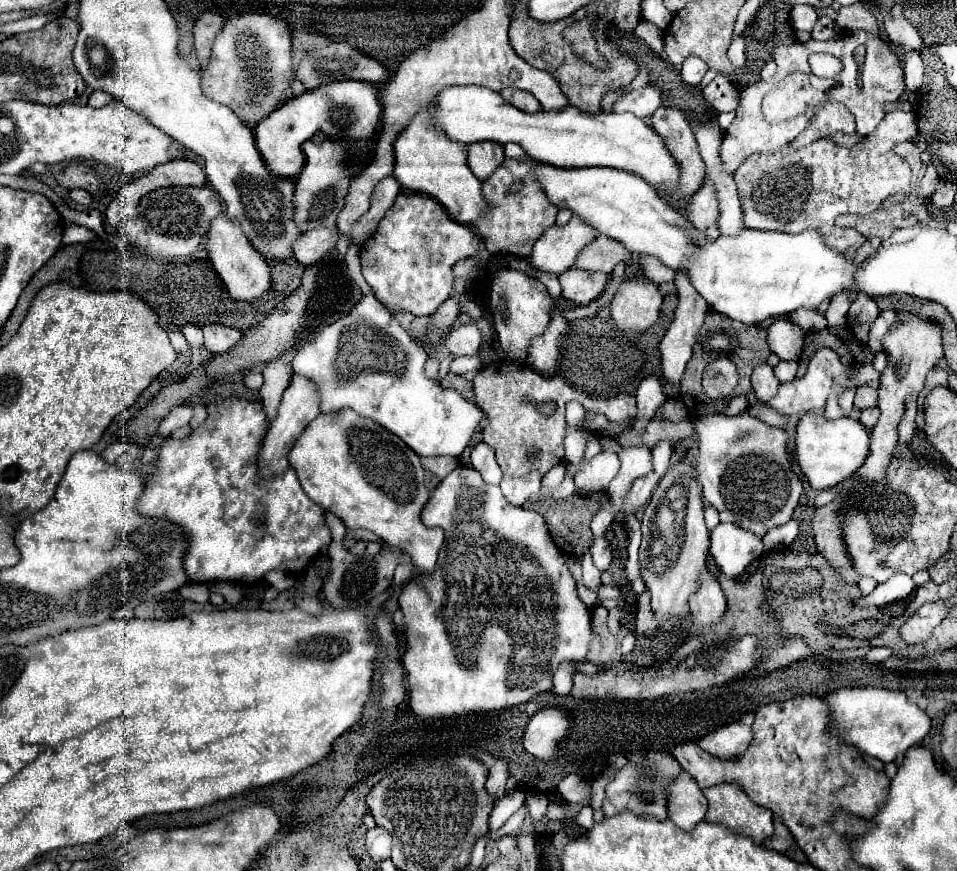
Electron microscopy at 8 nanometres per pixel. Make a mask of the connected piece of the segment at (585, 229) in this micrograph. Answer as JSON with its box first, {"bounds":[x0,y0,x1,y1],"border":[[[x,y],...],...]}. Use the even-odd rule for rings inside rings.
{"bounds":[528,217,596,275],"border":[[[572,217],[572,221],[564,227],[552,225],[534,243],[528,265],[536,271],[560,275],[574,265],[580,249],[592,243],[594,237],[596,231],[590,225],[584,225],[578,217]]]}

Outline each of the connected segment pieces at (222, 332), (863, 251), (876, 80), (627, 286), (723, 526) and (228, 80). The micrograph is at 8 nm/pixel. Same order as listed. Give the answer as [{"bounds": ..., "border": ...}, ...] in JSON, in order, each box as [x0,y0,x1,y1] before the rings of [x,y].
[{"bounds":[202,325,242,353],"border":[[[204,325],[202,331],[204,331],[204,347],[212,353],[226,353],[242,337],[238,329],[226,325]]]},{"bounds":[854,237,881,263],"border":[[[878,237],[867,239],[864,245],[862,245],[862,247],[857,249],[854,256],[855,262],[860,263],[870,255],[876,253],[880,245],[881,245],[881,240]]]},{"bounds":[838,31,904,135],"border":[[[854,31],[844,33],[844,41],[852,41],[852,45],[864,43],[866,47],[866,59],[864,59],[864,71],[862,71],[862,89],[850,97],[840,97],[838,103],[844,103],[846,109],[856,117],[856,129],[860,135],[870,135],[878,121],[884,117],[884,105],[898,101],[898,97],[904,93],[904,69],[902,61],[898,59],[896,51],[888,41],[880,41],[878,35],[872,35],[868,31]]]},{"bounds":[610,279,662,333],"border":[[[624,279],[610,303],[610,315],[616,329],[642,333],[658,321],[662,293],[652,281]]]},{"bounds":[710,523,762,579],"border":[[[718,523],[710,533],[710,541],[710,555],[716,567],[732,579],[742,575],[762,555],[762,541],[732,523]]]},{"bounds":[202,13,294,127],"border":[[[240,13],[224,21],[214,39],[212,55],[202,75],[204,95],[212,101],[228,105],[242,121],[256,127],[274,109],[294,97],[292,81],[292,33],[288,25],[268,13]]]}]

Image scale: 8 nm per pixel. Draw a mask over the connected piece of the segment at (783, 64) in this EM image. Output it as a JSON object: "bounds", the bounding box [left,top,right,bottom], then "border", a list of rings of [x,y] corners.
{"bounds":[774,39,824,81],"border":[[[810,39],[808,43],[792,43],[792,45],[778,45],[774,51],[774,61],[778,63],[776,81],[782,81],[782,75],[790,75],[794,71],[810,73],[808,57],[812,53],[824,53],[824,41]]]}

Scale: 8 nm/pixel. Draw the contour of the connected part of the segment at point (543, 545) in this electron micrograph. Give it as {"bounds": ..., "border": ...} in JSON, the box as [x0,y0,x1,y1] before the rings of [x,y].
{"bounds":[400,465,592,719],"border":[[[458,465],[448,477],[444,477],[434,493],[430,495],[428,503],[422,509],[422,523],[426,527],[442,527],[446,541],[440,549],[438,565],[432,575],[422,575],[420,579],[410,581],[402,595],[400,595],[400,607],[404,613],[404,635],[406,635],[406,651],[402,657],[404,669],[408,673],[410,683],[410,709],[420,719],[444,719],[444,717],[460,717],[468,713],[488,713],[488,711],[500,711],[518,703],[530,701],[534,695],[548,691],[552,687],[552,673],[556,667],[564,661],[584,661],[590,641],[592,641],[592,627],[590,627],[590,611],[588,607],[578,599],[576,593],[576,581],[572,573],[568,571],[568,559],[556,545],[552,545],[552,537],[548,537],[548,527],[544,525],[544,519],[530,509],[514,507],[510,505],[498,485],[488,485],[480,477],[480,473],[472,467]]]}

